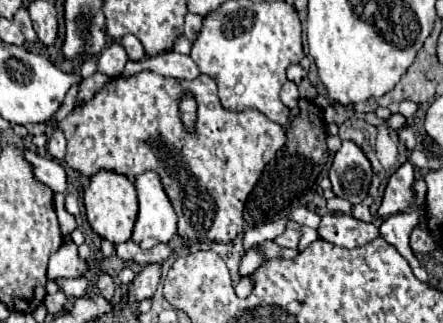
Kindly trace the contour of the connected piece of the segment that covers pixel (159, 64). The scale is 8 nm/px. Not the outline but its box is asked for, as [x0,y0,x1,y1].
[123,51,199,79]

